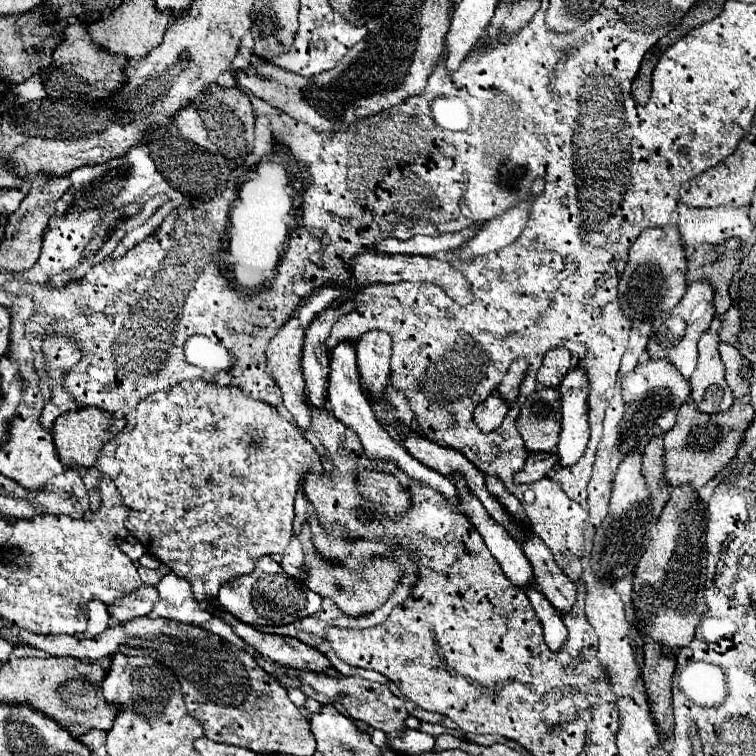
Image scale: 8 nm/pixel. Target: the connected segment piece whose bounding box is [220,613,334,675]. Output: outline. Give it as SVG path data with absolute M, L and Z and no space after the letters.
M230 613L220 615L222 621L232 625L234 633L244 639L246 645L252 645L260 655L272 659L274 663L280 663L284 667L292 667L298 671L314 671L314 673L328 673L334 675L332 665L326 655L316 651L314 647L308 647L306 643L300 643L298 639L292 637L280 637L280 635L270 635L254 629L252 625L240 623L236 617Z

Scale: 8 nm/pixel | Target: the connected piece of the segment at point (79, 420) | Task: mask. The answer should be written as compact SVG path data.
M82 407L70 413L64 413L56 419L54 427L52 427L52 435L54 435L54 445L56 451L60 455L60 461L66 467L92 467L98 459L100 449L112 439L116 437L118 431L122 431L126 427L126 419L124 417L112 417L112 413L96 409L96 407Z

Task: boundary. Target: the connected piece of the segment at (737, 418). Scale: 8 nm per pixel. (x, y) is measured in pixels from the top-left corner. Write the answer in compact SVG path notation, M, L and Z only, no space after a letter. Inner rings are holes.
M686 401L678 411L676 425L664 437L666 481L670 485L692 483L692 487L700 489L710 479L718 477L736 457L740 445L744 443L744 431L752 421L754 421L754 409L748 401L736 401L728 411L712 415L700 413L694 401Z

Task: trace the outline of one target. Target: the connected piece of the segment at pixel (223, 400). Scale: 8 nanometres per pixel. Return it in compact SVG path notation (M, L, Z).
M202 379L180 381L178 385L174 385L168 391L150 393L138 405L136 421L138 423L132 431L122 431L118 435L118 447L116 447L116 461L120 463L120 475L114 479L114 485L116 485L124 505L130 509L130 515L126 519L126 529L132 535L136 535L136 539L146 547L146 553L154 555L156 559L160 559L160 563L166 563L176 575L186 579L198 601L216 597L218 589L228 579L250 573L260 555L284 553L284 549L288 547L290 537L292 537L294 495L298 489L298 481L308 471L316 471L316 475L320 475L320 457L316 455L314 447L304 439L302 431L296 425L288 423L272 405L246 397L238 387L220 387L216 383L208 383Z

